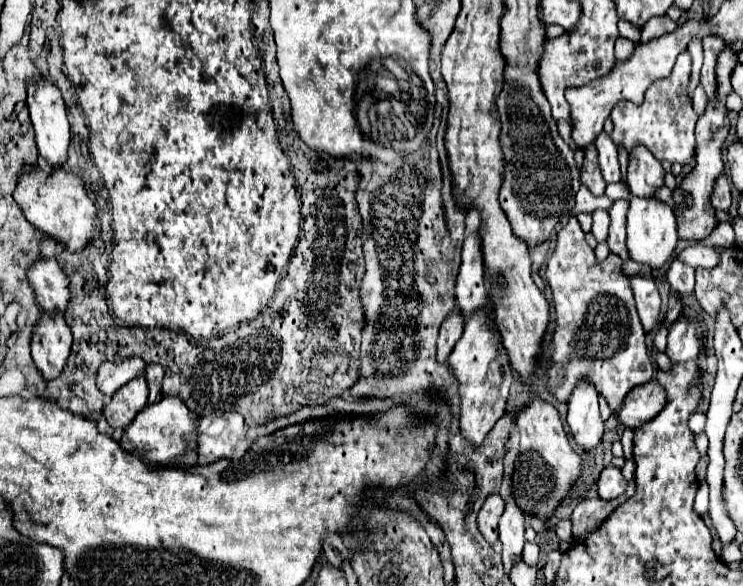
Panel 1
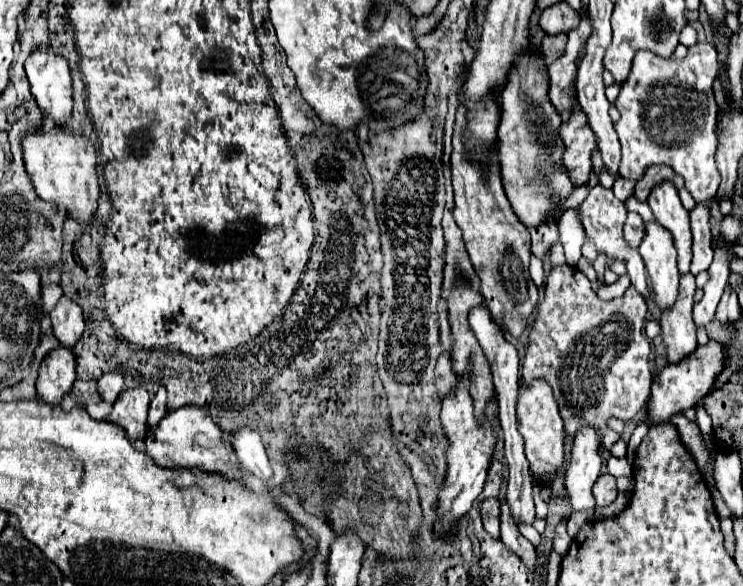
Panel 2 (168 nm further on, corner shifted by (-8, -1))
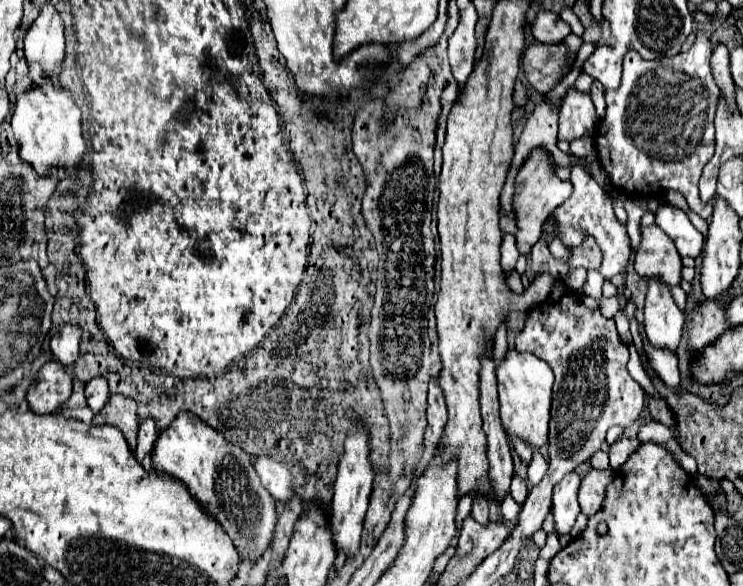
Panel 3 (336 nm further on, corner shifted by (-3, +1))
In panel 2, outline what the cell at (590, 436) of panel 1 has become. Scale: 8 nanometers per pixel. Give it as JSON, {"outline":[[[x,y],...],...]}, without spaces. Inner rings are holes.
{"outline":[[[583,426],[575,432],[575,440],[573,440],[573,448],[571,448],[571,464],[567,466],[567,472],[565,472],[565,488],[569,492],[573,510],[585,510],[585,508],[595,506],[595,498],[593,498],[591,488],[593,488],[597,476],[601,474],[601,466],[603,466],[599,436],[601,434],[595,426]]]}

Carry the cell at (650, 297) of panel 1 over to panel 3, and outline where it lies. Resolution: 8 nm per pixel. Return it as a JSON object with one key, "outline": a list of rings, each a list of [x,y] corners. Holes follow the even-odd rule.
{"outline":[[[574,164],[574,168],[572,168],[572,188],[574,188],[572,196],[562,204],[562,208],[558,208],[558,212],[554,212],[554,216],[558,218],[560,238],[566,246],[574,246],[574,244],[582,242],[584,232],[590,232],[596,238],[596,242],[604,254],[600,274],[604,278],[612,278],[612,276],[620,274],[630,262],[632,250],[630,250],[630,238],[626,234],[626,226],[622,226],[616,220],[612,200],[606,194],[606,190],[592,176],[588,176],[580,164]]]}

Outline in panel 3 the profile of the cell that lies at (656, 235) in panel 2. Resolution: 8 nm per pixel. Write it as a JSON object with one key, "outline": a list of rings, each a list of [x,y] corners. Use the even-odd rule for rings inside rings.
{"outline":[[[658,276],[648,278],[648,294],[644,306],[644,326],[648,342],[654,348],[676,352],[682,340],[684,314],[674,304],[668,284]]]}

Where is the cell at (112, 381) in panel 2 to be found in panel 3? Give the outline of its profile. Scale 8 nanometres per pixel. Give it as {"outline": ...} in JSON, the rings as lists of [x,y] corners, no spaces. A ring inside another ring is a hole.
{"outline":[[[98,376],[86,384],[86,402],[94,414],[104,408],[104,404],[108,402],[108,396],[110,396],[108,382],[104,378]]]}

